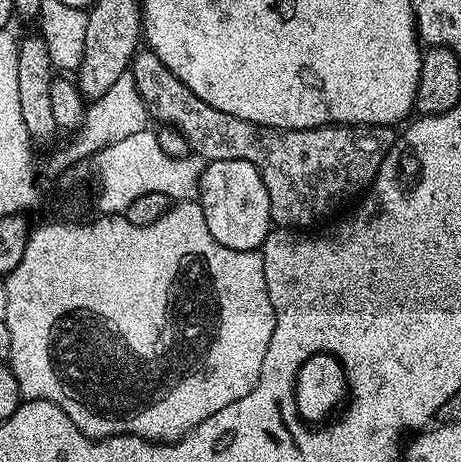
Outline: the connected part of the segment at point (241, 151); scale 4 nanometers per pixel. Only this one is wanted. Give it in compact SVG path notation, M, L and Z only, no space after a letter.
M140 48L131 57L130 73L142 100L146 104L148 114L164 122L165 127L179 130L180 135L188 141L189 151L193 155L223 156L248 160L261 173L262 181L270 198L270 216L273 223L280 228L312 228L319 218L332 214L343 202L352 197L363 195L376 179L382 160L386 160L386 152L396 142L397 131L391 126L319 126L309 130L276 130L273 126L259 126L253 122L242 120L238 116L230 116L226 112L218 112L206 100L198 100L153 50Z

